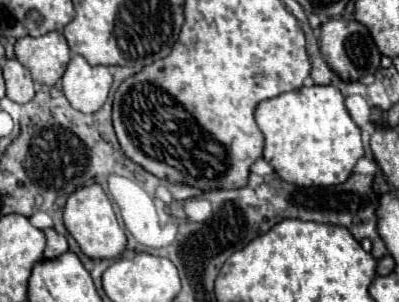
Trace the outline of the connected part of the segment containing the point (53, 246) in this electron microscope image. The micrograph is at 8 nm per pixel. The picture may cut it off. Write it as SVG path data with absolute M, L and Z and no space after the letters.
M45 229L43 231L47 235L47 247L45 247L45 259L55 259L61 253L65 253L69 249L69 243L63 235L59 235L55 229Z

